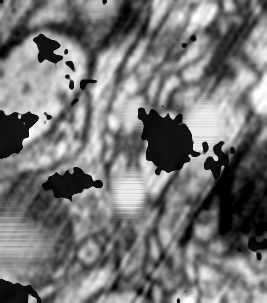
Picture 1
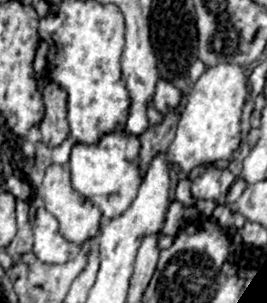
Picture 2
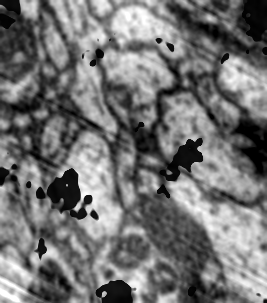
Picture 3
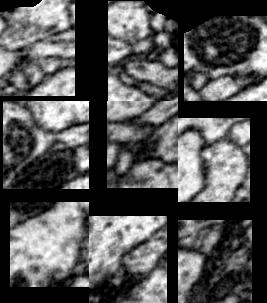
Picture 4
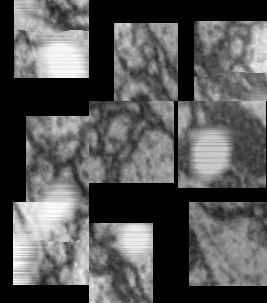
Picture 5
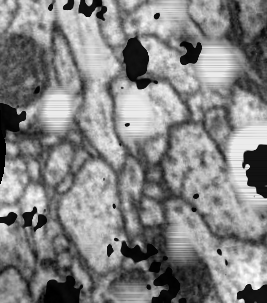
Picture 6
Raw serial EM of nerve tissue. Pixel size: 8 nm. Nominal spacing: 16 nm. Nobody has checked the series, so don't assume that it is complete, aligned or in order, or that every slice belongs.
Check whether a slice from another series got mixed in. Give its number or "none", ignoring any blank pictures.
1

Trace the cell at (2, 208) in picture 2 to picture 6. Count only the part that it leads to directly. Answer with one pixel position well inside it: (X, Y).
(209, 8)

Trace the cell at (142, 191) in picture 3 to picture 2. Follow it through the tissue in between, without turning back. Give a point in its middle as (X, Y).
(166, 97)

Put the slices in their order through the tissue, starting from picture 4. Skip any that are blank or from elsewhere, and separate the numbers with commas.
4, 3, 6, 5, 2

